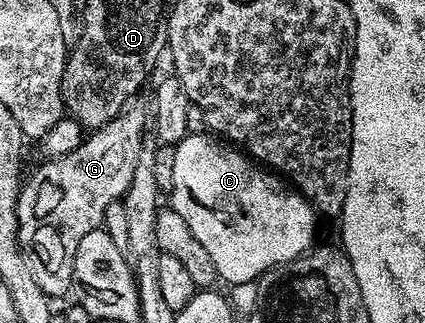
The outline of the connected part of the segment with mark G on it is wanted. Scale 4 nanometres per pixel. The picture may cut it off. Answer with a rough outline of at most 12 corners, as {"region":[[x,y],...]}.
{"region":[[128,106],[22,184],[19,245],[44,295],[70,292],[77,245],[133,181]]}

